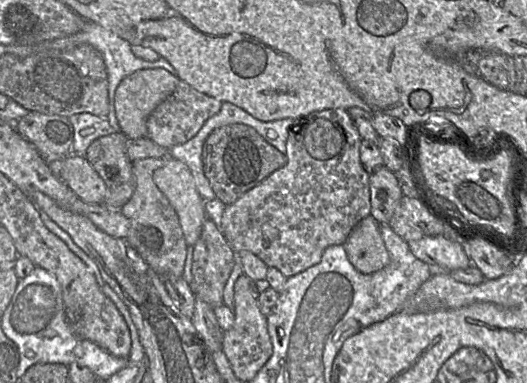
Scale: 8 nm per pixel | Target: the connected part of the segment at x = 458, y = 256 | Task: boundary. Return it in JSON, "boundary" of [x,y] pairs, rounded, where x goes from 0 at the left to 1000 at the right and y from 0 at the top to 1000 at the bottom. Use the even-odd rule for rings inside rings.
{"boundary":[[[808,616],[772,632],[787,671],[810,689],[827,689],[850,702],[880,702],[896,689],[879,648],[879,632],[841,616]]]}

